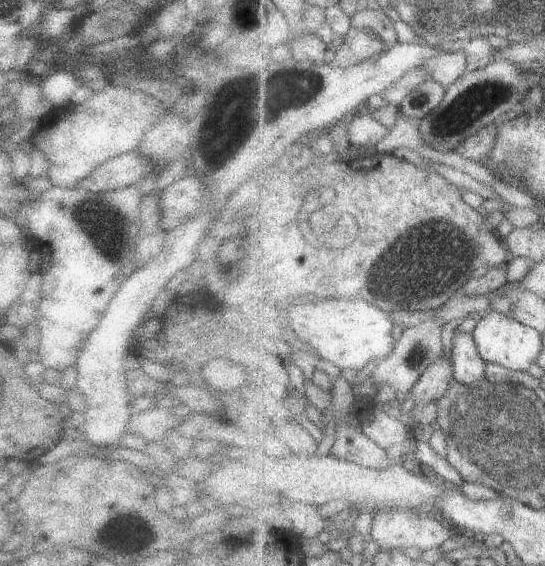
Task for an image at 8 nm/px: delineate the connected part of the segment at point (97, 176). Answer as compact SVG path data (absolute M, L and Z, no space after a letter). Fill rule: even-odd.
M135 151L135 153L127 153L115 159L109 159L103 167L99 167L99 171L91 173L89 179L79 183L79 187L93 191L93 193L95 191L103 193L103 191L113 191L113 189L137 183L149 173L151 173L151 165L147 163L145 157L141 157Z

